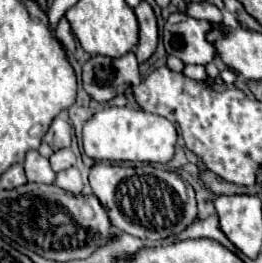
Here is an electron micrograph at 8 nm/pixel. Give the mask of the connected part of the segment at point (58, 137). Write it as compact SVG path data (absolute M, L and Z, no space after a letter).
M55 119L45 135L45 141L53 151L59 151L59 149L71 147L71 137L73 137L73 127L67 121Z

